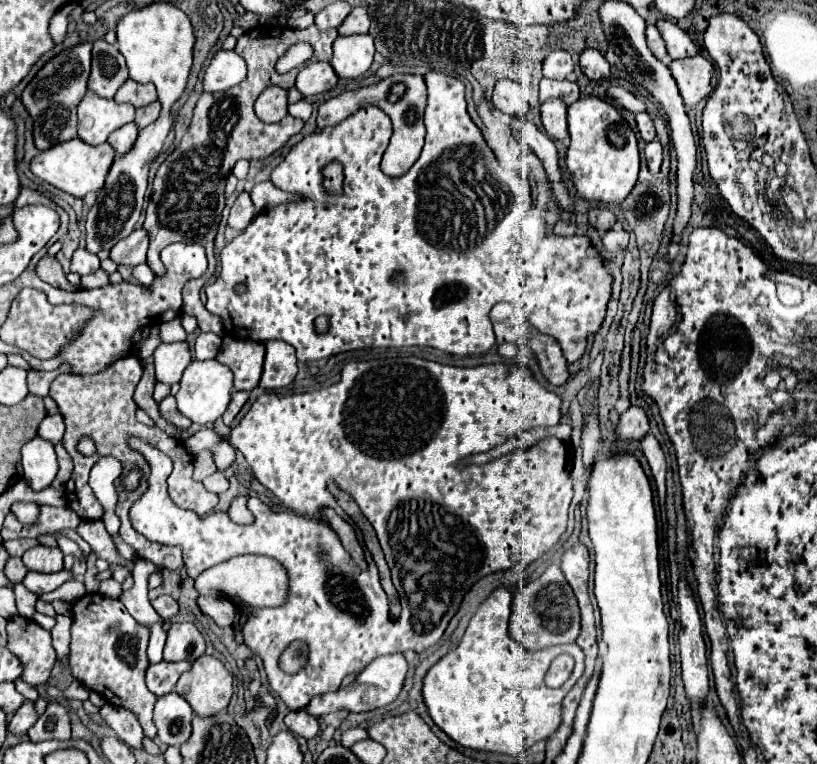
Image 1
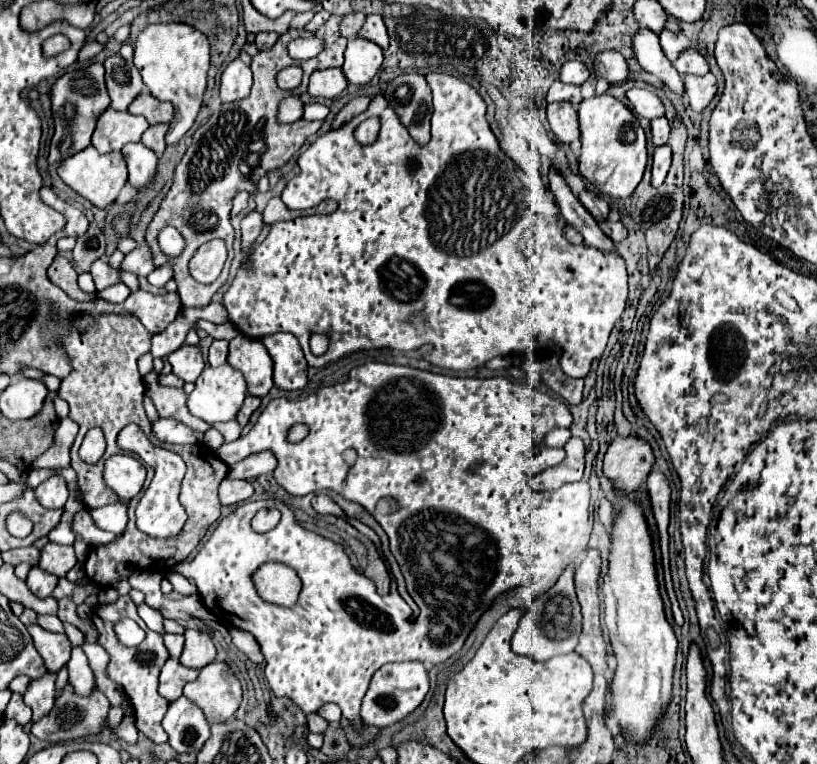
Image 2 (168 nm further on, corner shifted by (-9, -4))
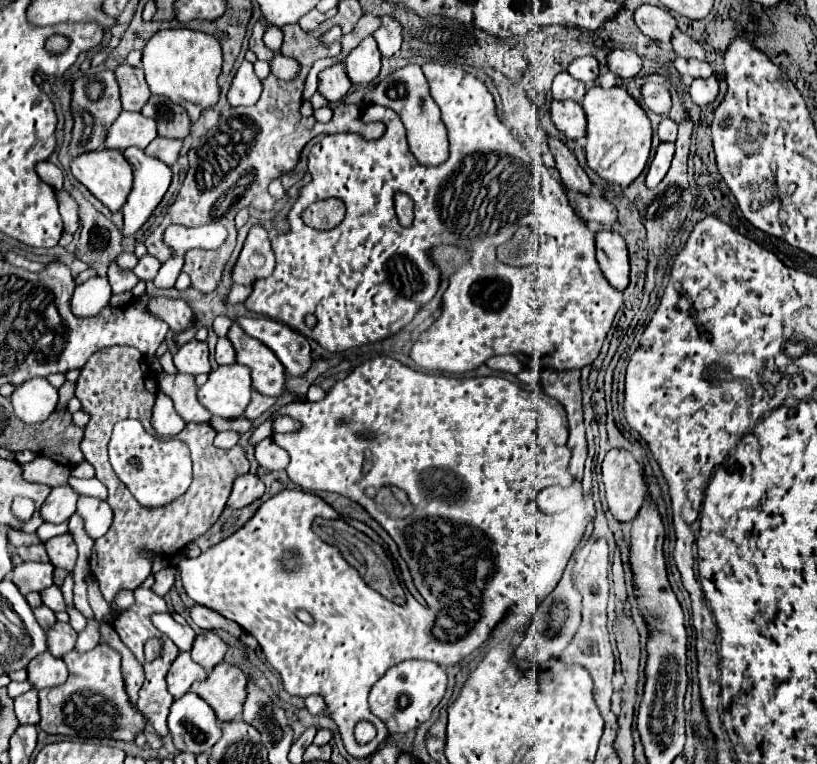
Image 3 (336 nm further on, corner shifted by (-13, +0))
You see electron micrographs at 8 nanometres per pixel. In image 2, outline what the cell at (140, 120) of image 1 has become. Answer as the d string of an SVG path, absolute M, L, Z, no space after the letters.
M157 124L157 126L149 126L149 130L143 134L141 142L151 148L157 156L163 156L167 144L165 144L165 132L167 132L167 126L165 124Z

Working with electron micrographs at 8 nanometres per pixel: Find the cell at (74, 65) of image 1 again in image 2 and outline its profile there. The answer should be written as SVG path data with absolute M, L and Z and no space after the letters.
M91 64L83 70L63 74L51 88L51 104L53 104L53 120L55 134L51 140L49 164L63 162L75 152L85 150L91 144L91 134L97 124L97 116L109 108L109 94L105 86L105 68L103 64Z

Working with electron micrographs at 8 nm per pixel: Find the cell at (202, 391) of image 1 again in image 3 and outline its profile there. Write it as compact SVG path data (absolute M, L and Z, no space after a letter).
M241 364L219 366L197 390L199 402L215 416L239 418L249 404L249 368Z

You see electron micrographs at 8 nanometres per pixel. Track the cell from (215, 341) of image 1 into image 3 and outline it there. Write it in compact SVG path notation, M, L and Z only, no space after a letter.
M227 338L217 340L217 350L215 350L215 360L217 364L233 364L235 362L235 350Z

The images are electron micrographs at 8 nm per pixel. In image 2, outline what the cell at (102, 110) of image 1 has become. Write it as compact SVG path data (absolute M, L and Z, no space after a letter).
M107 108L97 120L97 128L93 132L93 146L101 152L121 150L129 142L139 142L149 122L143 116L133 116L129 112L117 112Z

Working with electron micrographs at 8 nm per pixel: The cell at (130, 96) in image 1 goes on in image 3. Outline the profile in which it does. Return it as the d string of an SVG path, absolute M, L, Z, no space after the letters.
M151 96L147 100L147 104L141 110L143 116L149 116L153 120L157 120L157 128L159 128L159 136L169 136L169 138L179 138L183 140L189 134L191 122L187 112L181 106L175 106L171 102L161 104L159 98Z

